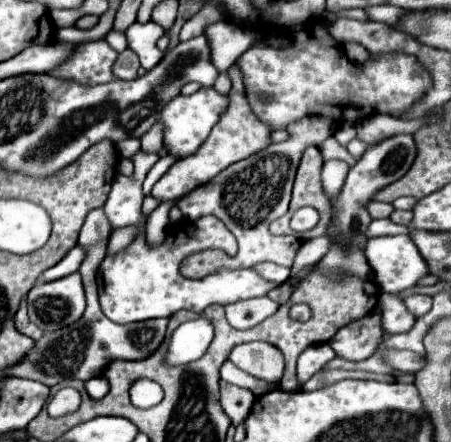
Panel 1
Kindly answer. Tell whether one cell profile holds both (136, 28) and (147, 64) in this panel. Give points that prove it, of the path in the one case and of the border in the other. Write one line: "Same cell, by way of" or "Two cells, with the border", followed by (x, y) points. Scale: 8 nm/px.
Same cell, by way of (150, 60)

